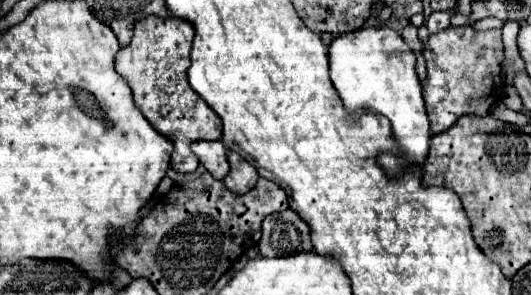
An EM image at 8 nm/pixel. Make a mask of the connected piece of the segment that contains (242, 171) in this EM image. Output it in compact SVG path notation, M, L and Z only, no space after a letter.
M228 152L228 162L230 162L230 172L224 178L224 184L236 194L244 194L252 190L258 180L256 168L248 164L238 152Z

